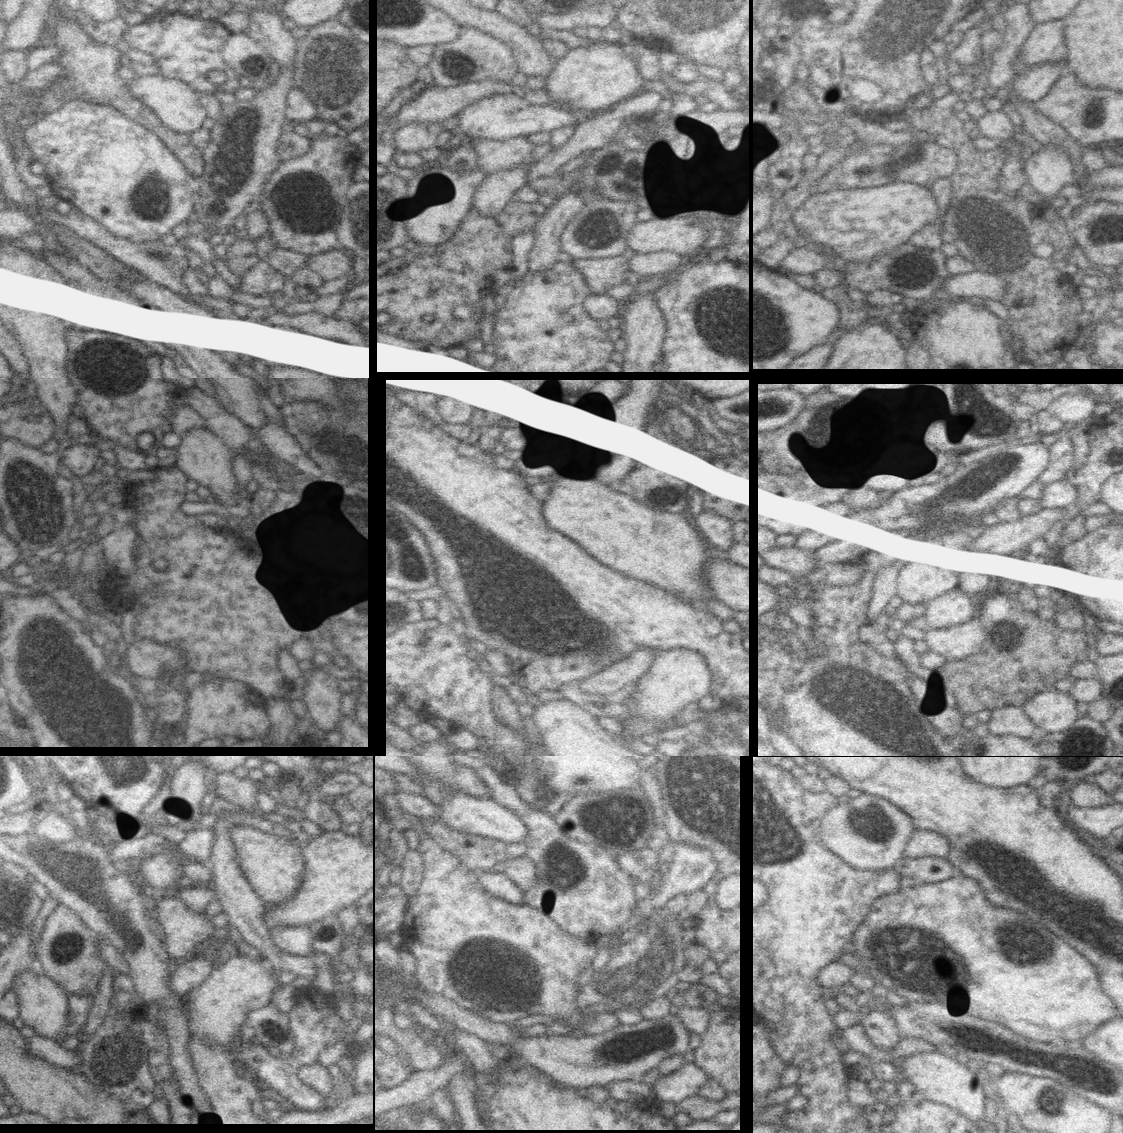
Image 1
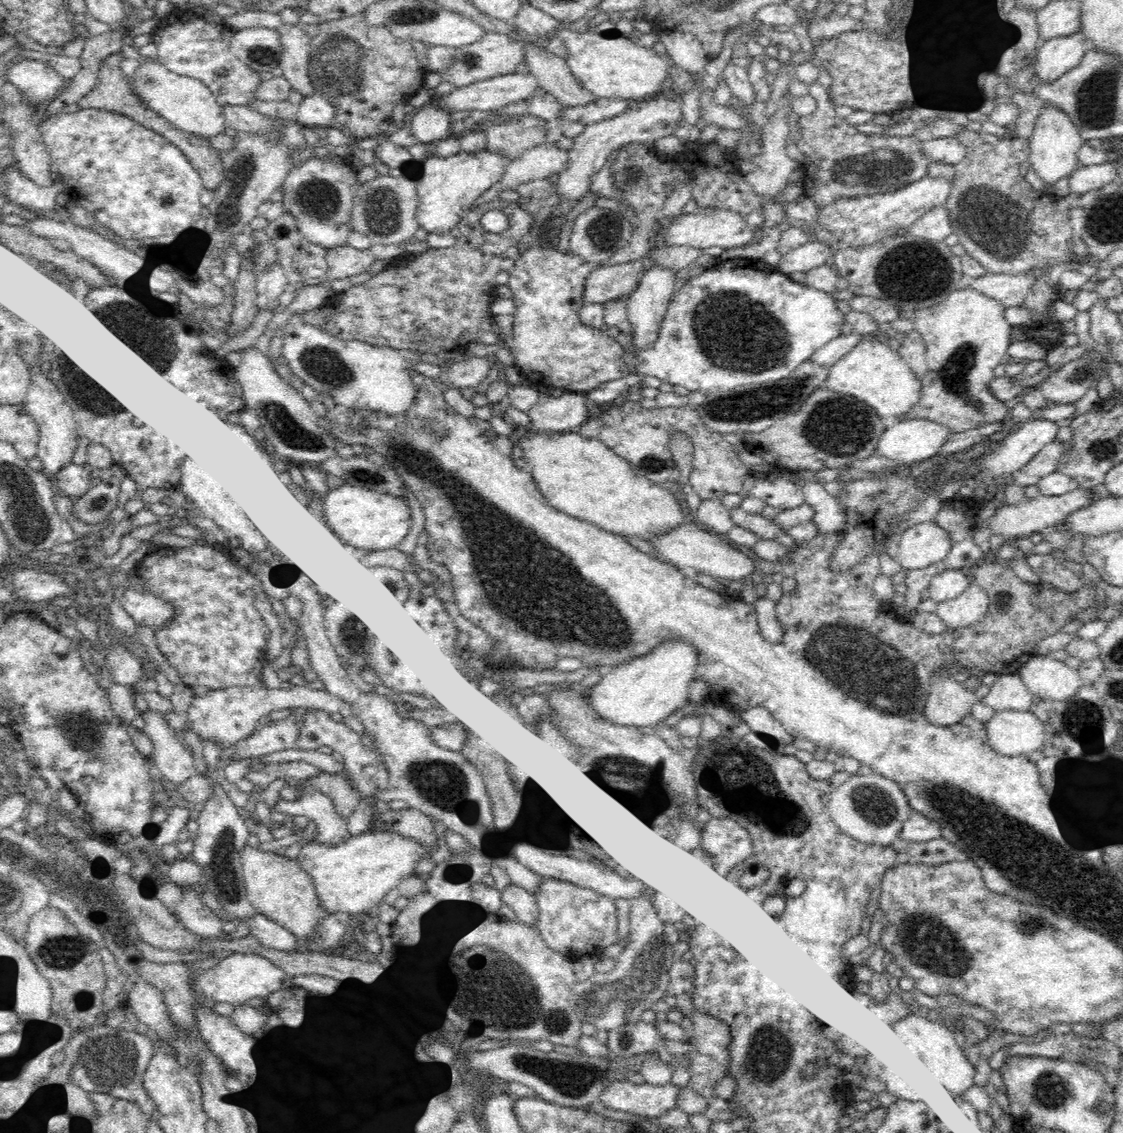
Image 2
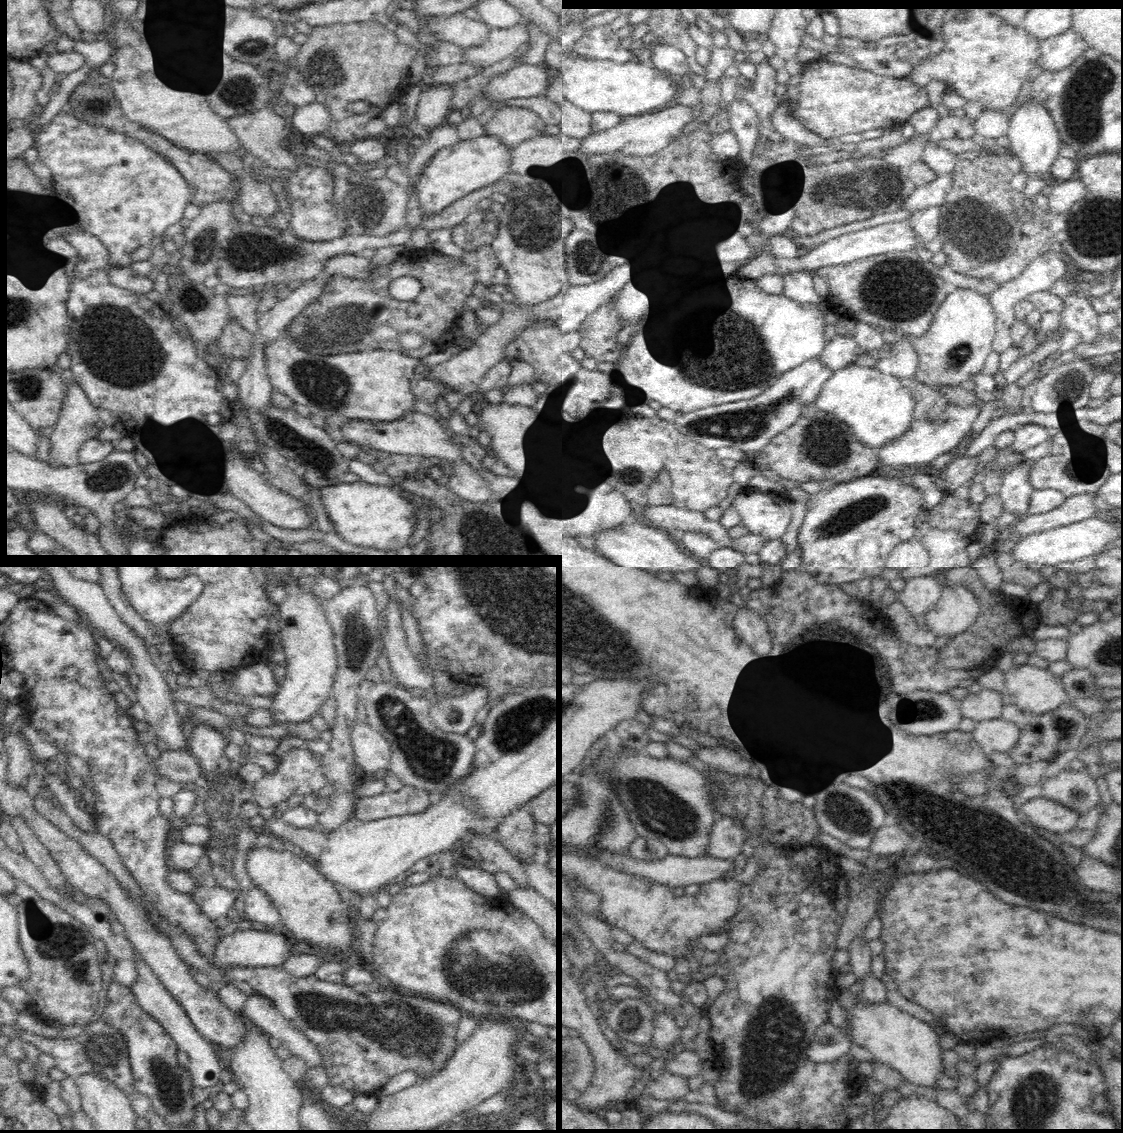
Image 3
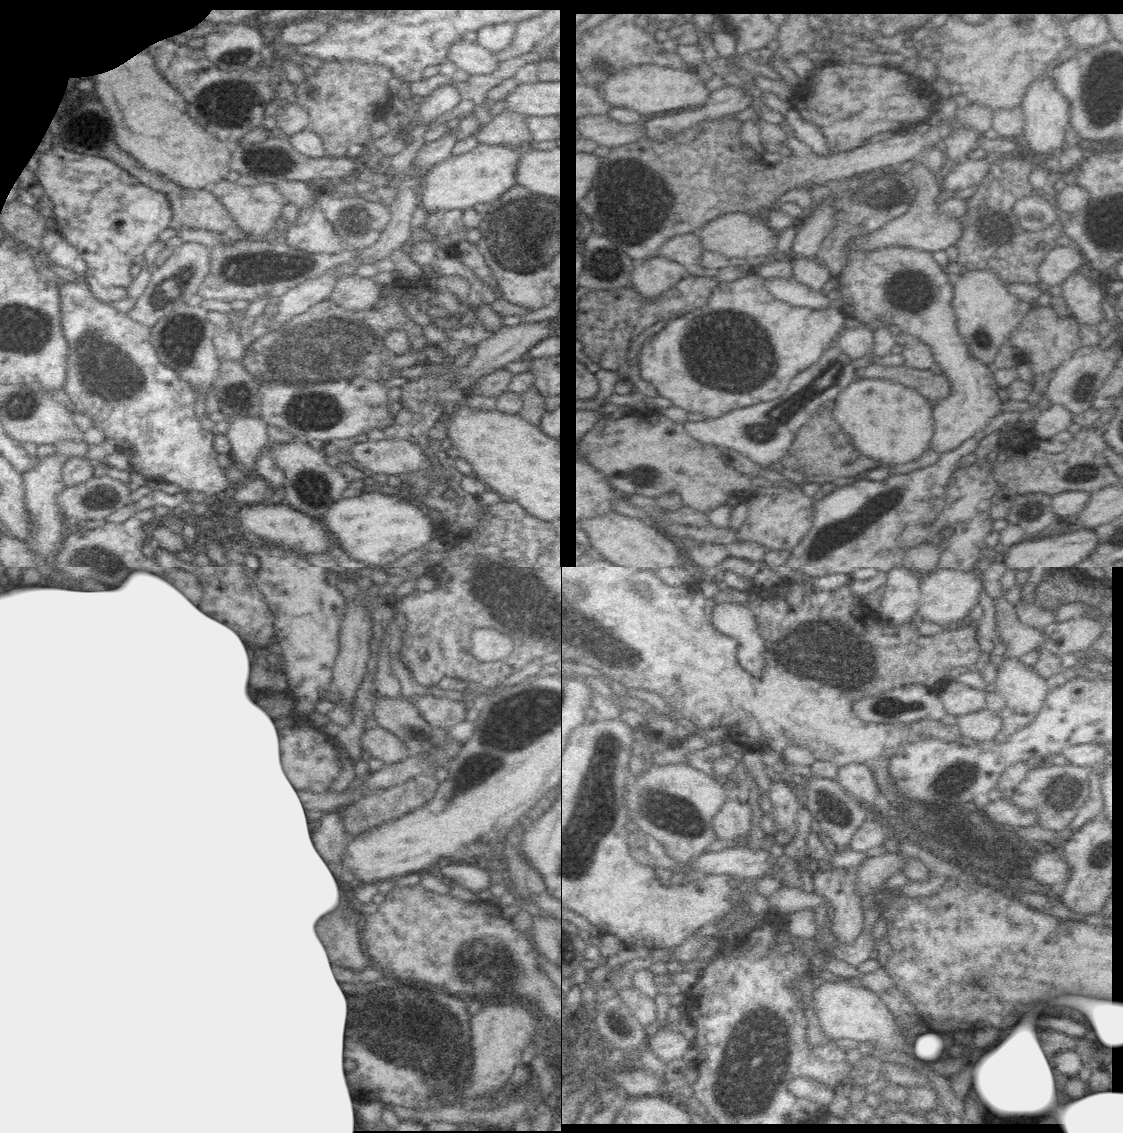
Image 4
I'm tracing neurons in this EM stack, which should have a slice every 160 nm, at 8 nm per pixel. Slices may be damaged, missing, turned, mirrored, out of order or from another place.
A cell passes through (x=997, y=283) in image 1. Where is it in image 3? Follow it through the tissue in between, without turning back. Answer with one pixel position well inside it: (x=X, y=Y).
(x=1041, y=276)

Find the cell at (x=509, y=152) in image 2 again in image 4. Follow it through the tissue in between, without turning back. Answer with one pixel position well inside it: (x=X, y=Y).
(x=509, y=129)

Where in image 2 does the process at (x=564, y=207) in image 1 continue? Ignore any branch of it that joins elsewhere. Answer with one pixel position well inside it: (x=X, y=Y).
(x=659, y=118)

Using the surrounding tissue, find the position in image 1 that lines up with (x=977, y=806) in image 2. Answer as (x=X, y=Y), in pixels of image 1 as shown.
(x=967, y=829)

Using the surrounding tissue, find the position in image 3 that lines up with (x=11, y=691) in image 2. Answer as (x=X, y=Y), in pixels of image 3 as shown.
(x=19, y=672)

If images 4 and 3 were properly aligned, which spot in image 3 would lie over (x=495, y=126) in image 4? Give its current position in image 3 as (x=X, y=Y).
(x=503, y=105)

